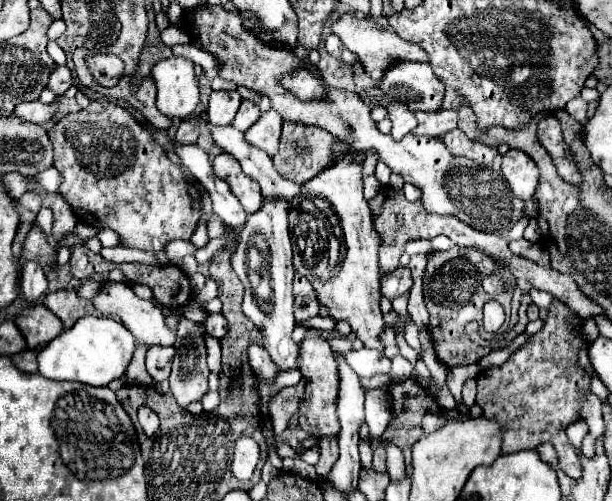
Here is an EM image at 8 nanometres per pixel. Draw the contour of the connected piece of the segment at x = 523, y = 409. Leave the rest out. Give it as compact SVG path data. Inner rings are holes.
M553 300L543 330L531 336L505 364L487 368L477 376L477 404L489 418L503 422L503 430L507 430L509 420L527 420L527 428L513 428L513 434L505 434L505 440L509 442L503 442L501 452L509 454L549 442L557 450L561 470L571 478L581 476L581 464L575 448L571 448L565 436L565 428L579 420L579 402L581 396L589 392L589 380L593 374L591 362L587 358L587 342L577 330L579 320L573 318L573 312L559 300ZM567 320L571 320L575 326L567 324ZM549 330L565 330L565 342L561 332Z

